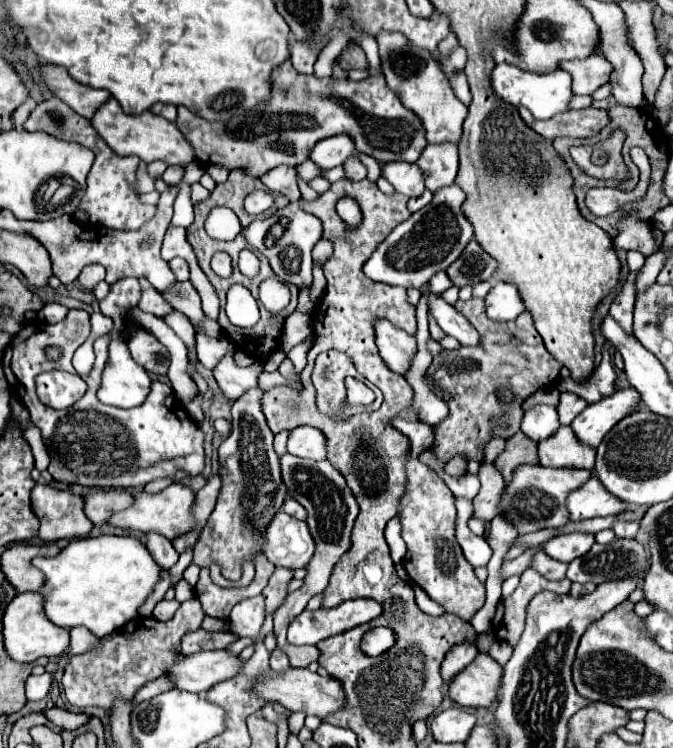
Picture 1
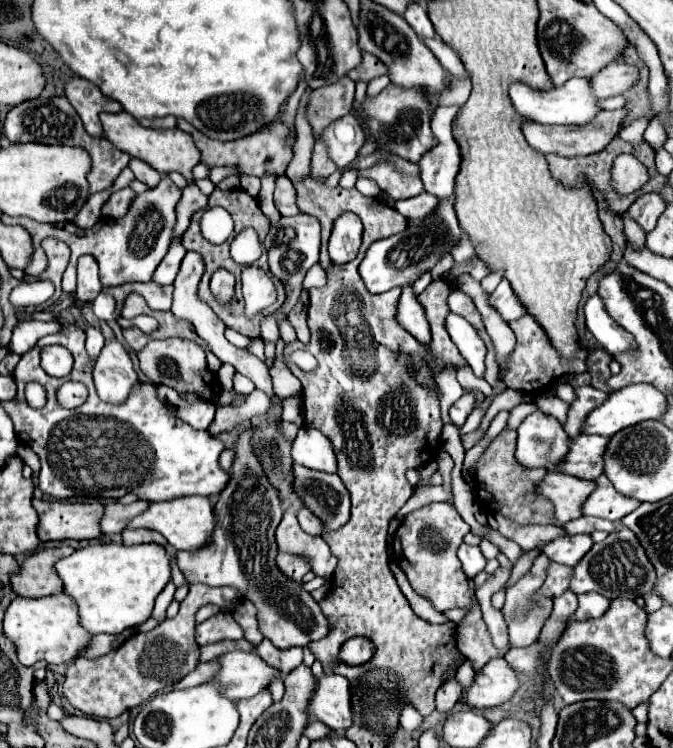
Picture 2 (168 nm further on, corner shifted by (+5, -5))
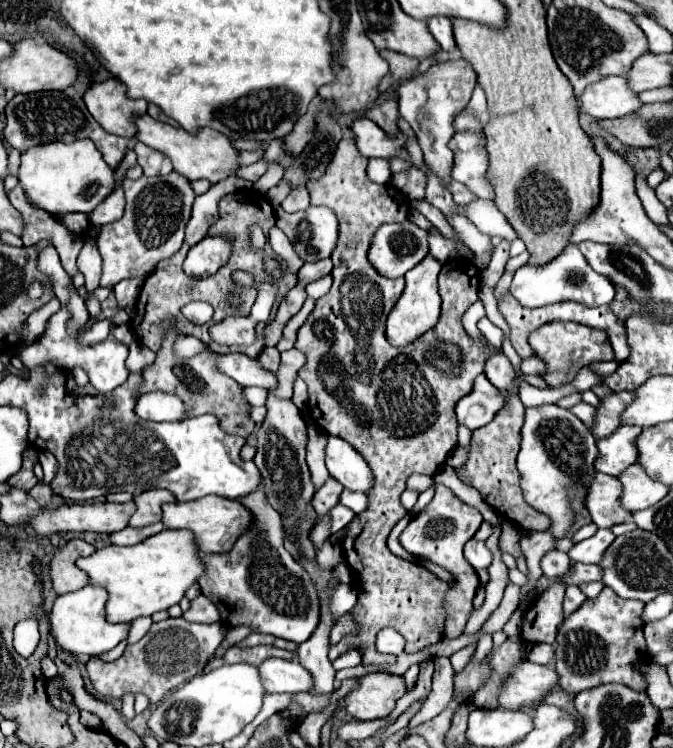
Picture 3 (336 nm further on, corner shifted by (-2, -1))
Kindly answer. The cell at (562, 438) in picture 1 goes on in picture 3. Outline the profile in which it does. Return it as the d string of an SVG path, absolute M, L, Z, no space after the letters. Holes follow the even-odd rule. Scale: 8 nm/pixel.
M622 426L612 436L598 440L598 458L596 470L612 476L620 476L628 466L638 462L636 438L642 434L640 426Z

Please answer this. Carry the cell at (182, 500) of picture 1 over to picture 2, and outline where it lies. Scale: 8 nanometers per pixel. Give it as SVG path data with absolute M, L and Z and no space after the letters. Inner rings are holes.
M181 496L175 500L165 500L165 502L151 502L145 512L135 516L127 528L149 528L155 532L161 532L167 542L175 550L197 550L209 542L209 536L213 532L215 518L213 518L213 506L209 498L205 496Z

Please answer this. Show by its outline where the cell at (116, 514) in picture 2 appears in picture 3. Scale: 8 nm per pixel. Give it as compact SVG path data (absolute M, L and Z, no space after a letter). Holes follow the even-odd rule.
M148 490L148 492L142 492L134 498L136 502L136 514L132 516L130 520L130 526L150 526L150 524L156 524L160 522L162 518L162 504L166 502L176 502L176 496L172 496L172 492L168 490Z

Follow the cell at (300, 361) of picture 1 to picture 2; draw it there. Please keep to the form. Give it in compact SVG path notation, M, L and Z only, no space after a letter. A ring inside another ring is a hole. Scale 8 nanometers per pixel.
M307 292L301 294L297 306L289 312L289 322L293 324L295 332L297 332L297 338L307 344L309 342L309 328L307 328L307 306L309 306L309 296Z

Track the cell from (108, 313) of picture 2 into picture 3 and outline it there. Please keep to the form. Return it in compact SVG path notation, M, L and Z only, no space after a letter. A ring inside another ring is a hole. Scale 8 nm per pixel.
M126 278L126 280L118 282L114 286L114 294L116 294L118 306L120 308L134 306L136 300L138 300L138 294L140 294L140 286L142 286L142 280L136 280L136 278Z

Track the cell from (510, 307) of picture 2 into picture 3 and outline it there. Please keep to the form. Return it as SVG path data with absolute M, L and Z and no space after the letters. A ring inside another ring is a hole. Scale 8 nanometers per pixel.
M568 244L548 264L526 264L518 268L514 274L510 292L526 308L540 308L540 306L556 304L556 302L578 302L582 306L604 306L614 300L612 282L606 276L592 270L584 254L574 244Z

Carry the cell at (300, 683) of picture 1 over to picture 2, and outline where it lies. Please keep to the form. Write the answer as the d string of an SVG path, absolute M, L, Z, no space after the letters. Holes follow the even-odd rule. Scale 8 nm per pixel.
M337 674L321 676L309 698L307 714L335 732L347 730L351 724L349 682Z

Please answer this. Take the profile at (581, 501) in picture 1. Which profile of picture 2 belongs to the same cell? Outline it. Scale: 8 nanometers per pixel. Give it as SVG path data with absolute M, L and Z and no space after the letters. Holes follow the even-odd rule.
M603 474L595 480L595 484L597 484L595 492L581 506L583 516L597 516L615 522L631 514L641 504L639 500L617 494L613 484Z

